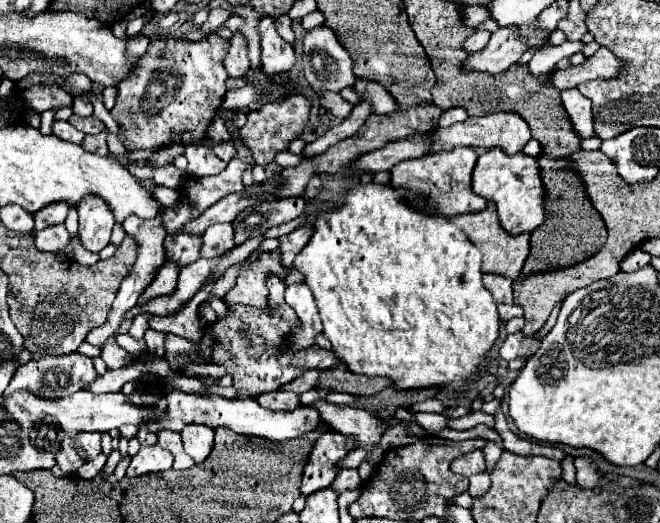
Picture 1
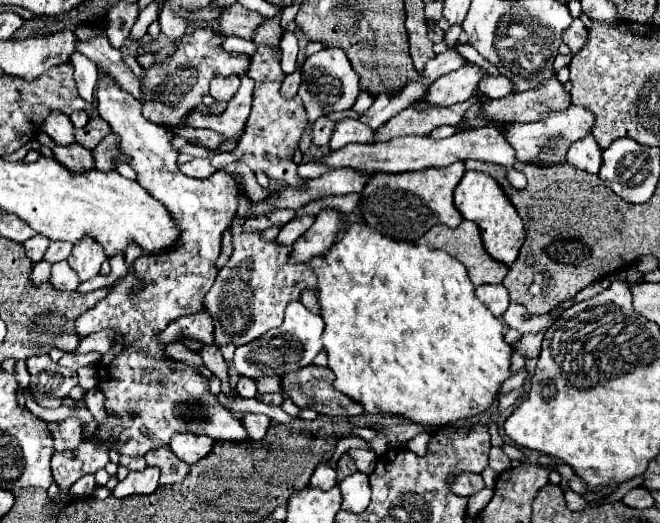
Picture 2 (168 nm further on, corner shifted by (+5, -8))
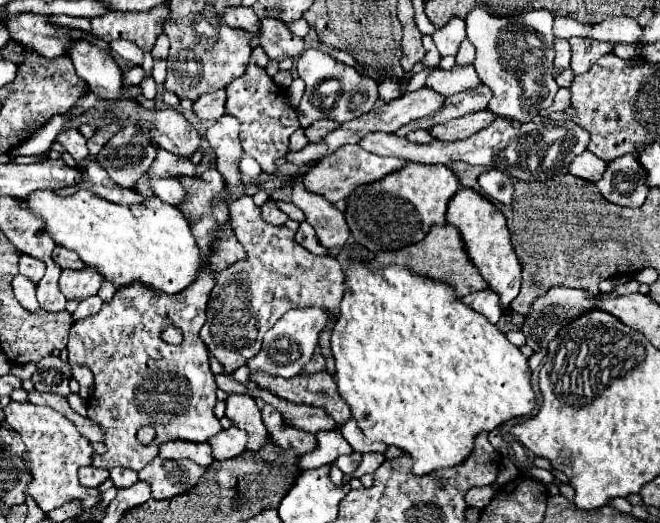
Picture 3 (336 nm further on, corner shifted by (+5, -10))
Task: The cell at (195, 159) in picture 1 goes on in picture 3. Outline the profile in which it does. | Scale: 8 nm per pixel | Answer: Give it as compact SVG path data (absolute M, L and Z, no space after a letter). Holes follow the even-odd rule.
M159 148L155 162L149 168L149 174L155 178L169 178L175 174L183 174L183 176L197 176L197 164L193 164L187 158L177 158L177 154L167 152L163 148Z

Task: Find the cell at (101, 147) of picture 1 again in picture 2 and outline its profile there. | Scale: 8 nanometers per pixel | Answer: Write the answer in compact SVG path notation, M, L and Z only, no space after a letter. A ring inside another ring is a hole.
M109 134L105 136L99 146L93 150L93 156L95 156L95 168L101 170L101 172L109 172L109 170L115 170L115 164L113 164L113 158L121 156L121 150L119 150L119 138L115 134Z

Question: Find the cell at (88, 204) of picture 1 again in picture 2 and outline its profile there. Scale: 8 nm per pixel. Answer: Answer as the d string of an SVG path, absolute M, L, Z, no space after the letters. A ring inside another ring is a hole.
M83 240L79 246L73 248L67 262L77 272L79 282L85 282L99 274L101 264L105 262L105 252L101 252L101 248L93 244L93 240Z

